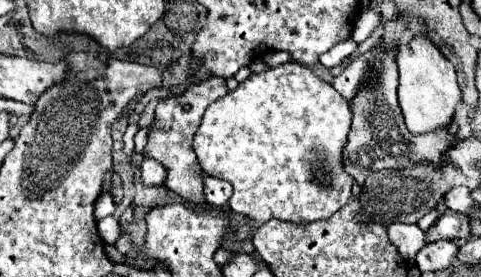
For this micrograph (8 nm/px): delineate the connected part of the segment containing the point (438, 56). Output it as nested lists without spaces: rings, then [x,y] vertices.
[[[416,35],[410,43],[398,47],[396,65],[400,73],[398,99],[408,131],[418,135],[450,123],[454,117],[454,107],[462,99],[462,93],[456,83],[456,71],[452,63],[444,57],[444,53],[440,53],[438,47],[428,41],[428,37]]]

